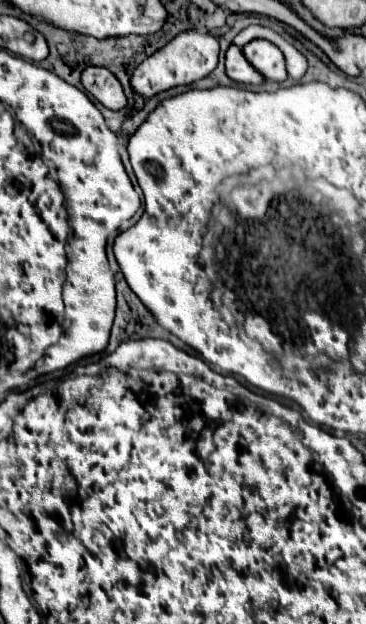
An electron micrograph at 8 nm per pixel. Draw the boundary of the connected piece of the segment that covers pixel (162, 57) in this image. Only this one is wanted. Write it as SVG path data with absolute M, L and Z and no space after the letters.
M198 30L180 32L172 42L154 52L136 68L132 76L132 88L144 98L150 98L168 88L186 86L208 76L216 68L216 64L218 64L218 40L212 34L204 34Z

